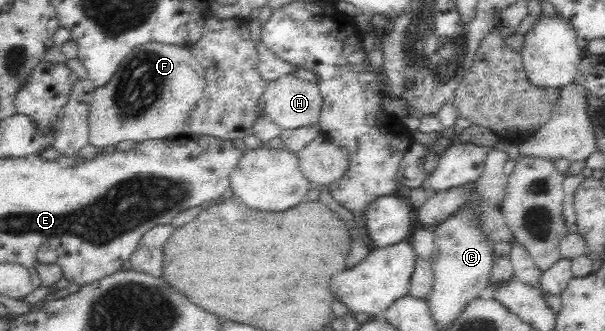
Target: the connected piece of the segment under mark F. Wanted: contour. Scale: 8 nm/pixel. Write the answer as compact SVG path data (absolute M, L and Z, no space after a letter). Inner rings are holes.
M162 43L132 48L112 78L94 91L88 114L89 144L104 148L122 140L139 143L178 135L205 86L204 68L189 48Z

